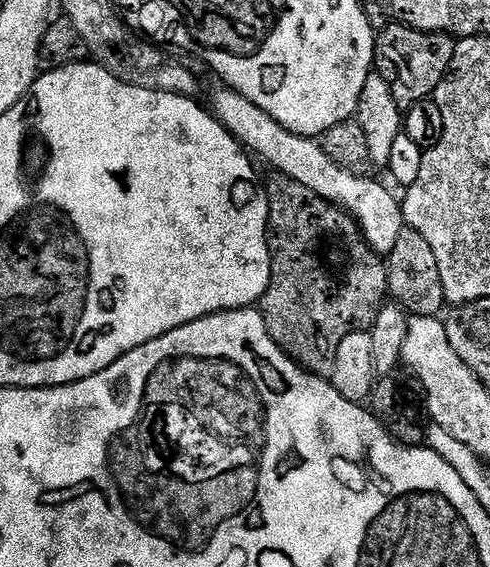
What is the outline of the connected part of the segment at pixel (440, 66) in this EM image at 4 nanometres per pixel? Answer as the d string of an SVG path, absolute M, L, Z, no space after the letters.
M402 23L388 24L387 28L378 30L375 39L374 68L389 83L389 91L393 91L393 99L397 99L400 109L406 111L419 101L426 101L434 94L444 77L451 72L453 55L457 41L450 33L426 33Z

